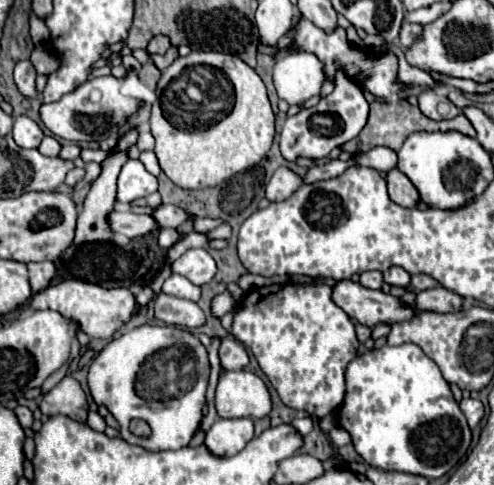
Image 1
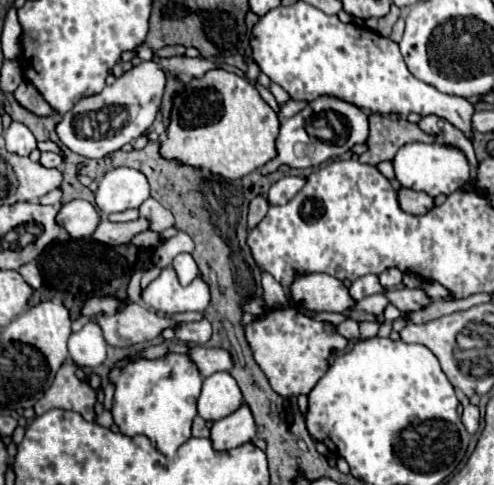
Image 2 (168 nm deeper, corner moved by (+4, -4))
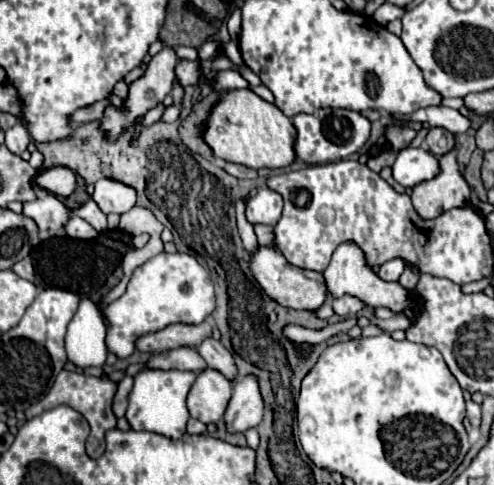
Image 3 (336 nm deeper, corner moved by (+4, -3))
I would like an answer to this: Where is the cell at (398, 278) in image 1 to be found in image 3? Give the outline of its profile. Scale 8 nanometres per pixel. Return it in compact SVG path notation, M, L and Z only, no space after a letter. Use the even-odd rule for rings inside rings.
M392 259L392 261L388 261L388 263L384 263L382 267L380 267L380 279L384 279L384 281L398 281L398 277L402 275L402 271L404 271L404 261L396 261L396 259Z

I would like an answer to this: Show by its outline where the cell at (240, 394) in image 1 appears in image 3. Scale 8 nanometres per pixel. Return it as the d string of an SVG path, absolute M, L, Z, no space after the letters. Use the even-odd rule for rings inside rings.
M206 369L198 373L198 379L192 385L186 401L190 415L206 425L220 421L230 403L232 389L234 383L216 369Z

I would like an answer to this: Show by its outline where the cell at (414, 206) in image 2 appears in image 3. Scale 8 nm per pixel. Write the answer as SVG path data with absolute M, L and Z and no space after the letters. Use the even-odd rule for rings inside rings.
M448 153L442 159L444 159L444 171L440 173L440 177L416 185L410 195L416 213L424 219L438 217L440 213L452 207L466 205L470 201L472 191L460 173L454 153Z

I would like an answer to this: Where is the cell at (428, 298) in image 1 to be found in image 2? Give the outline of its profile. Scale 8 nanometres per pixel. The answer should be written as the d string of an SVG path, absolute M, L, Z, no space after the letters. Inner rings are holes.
M394 288L394 290L384 290L384 296L390 300L390 304L394 304L400 312L416 312L422 310L424 306L430 304L430 298L426 296L426 292L418 290L410 290L410 288Z

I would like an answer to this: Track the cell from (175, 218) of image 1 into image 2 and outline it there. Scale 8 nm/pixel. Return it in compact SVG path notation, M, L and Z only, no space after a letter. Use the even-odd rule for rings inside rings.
M100 214L100 222L92 238L110 246L118 246L118 244L128 244L138 232L144 232L144 230L148 230L148 222L144 218L138 218L126 224L114 224L104 214Z

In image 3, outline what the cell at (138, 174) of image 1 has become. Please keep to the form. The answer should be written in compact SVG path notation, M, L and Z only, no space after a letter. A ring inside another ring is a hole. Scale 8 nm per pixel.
M104 177L96 181L92 199L98 203L98 207L108 213L126 213L136 205L136 189L132 185L126 185L122 181Z

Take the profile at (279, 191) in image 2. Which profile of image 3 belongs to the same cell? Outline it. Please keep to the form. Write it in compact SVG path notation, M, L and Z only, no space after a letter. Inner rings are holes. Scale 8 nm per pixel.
M262 187L248 203L246 203L246 217L250 223L266 223L274 225L280 219L282 197L280 193Z

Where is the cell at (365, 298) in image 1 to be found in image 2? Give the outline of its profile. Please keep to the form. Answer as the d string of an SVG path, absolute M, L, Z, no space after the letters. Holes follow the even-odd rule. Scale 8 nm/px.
M296 274L288 292L298 306L314 312L346 312L354 304L348 288L328 274Z

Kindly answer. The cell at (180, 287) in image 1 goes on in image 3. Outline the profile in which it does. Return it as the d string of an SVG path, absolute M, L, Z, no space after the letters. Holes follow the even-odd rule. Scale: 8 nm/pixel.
M160 253L132 273L126 293L104 309L110 329L106 335L108 351L116 357L134 353L134 339L144 333L164 329L170 323L202 323L214 309L214 283L208 271L184 253Z

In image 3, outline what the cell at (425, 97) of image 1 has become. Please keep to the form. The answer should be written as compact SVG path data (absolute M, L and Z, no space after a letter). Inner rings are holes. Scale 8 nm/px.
M430 127L428 135L426 135L426 143L436 157L442 157L442 155L454 151L456 137L452 133L448 133L444 127Z

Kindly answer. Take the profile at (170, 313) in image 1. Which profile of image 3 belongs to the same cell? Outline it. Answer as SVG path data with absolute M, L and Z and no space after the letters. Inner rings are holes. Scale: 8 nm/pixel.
M206 337L196 349L204 357L208 367L224 373L228 379L236 379L236 365L232 361L232 355L224 349L220 341L216 341L214 337Z

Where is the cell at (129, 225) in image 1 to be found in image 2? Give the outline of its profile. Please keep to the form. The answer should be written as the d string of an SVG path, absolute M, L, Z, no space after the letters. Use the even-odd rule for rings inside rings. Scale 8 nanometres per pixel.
M72 200L60 206L56 214L56 222L72 238L90 238L98 224L98 212L86 200Z

